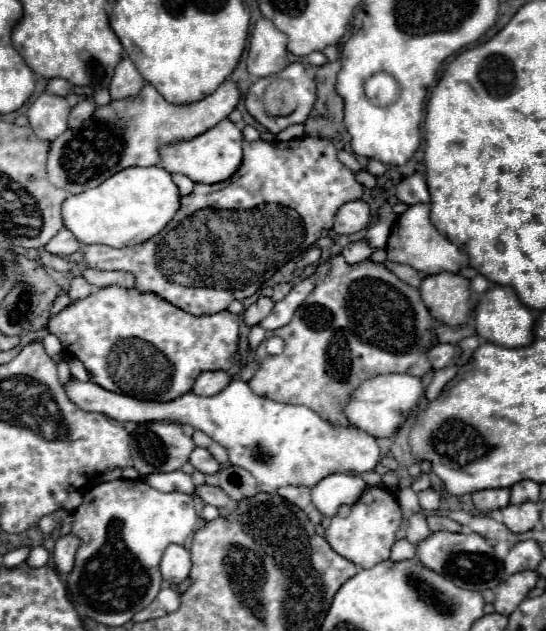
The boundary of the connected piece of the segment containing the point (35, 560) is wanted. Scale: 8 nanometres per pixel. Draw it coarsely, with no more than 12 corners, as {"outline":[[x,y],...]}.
{"outline":[[42,545],[34,547],[28,555],[28,565],[42,567],[42,559],[50,559],[50,553]]}

